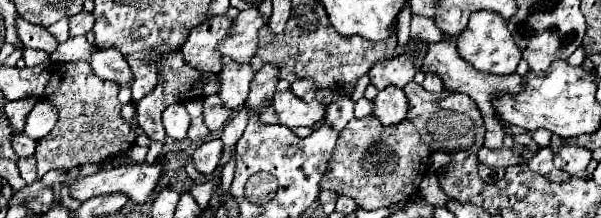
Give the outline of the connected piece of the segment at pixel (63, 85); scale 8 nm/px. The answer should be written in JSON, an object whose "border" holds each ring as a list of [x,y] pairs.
{"border":[[[87,61],[51,65],[51,79],[41,99],[49,101],[57,109],[59,119],[57,119],[55,129],[37,141],[35,159],[37,159],[39,177],[43,177],[51,169],[71,169],[85,163],[103,163],[107,159],[117,157],[121,151],[127,151],[135,143],[135,133],[129,129],[129,123],[121,117],[121,103],[117,99],[117,93],[119,93],[117,83],[99,79]]]}

